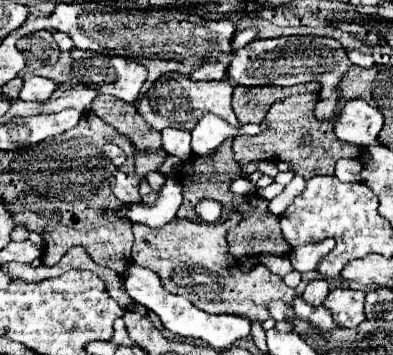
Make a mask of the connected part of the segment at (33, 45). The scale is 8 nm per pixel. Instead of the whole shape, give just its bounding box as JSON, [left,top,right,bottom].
[21,30,59,70]

